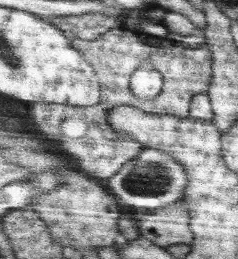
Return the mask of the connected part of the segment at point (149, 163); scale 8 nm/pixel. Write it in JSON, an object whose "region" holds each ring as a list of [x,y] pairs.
{"region":[[[143,147],[136,157],[124,163],[107,181],[108,190],[112,190],[112,195],[120,199],[120,204],[129,213],[136,210],[164,209],[178,203],[186,195],[188,184],[191,183],[187,170],[178,158],[152,147]]]}

